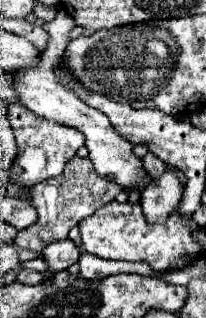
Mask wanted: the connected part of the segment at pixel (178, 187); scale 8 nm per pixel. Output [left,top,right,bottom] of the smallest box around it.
[141,170,183,224]

